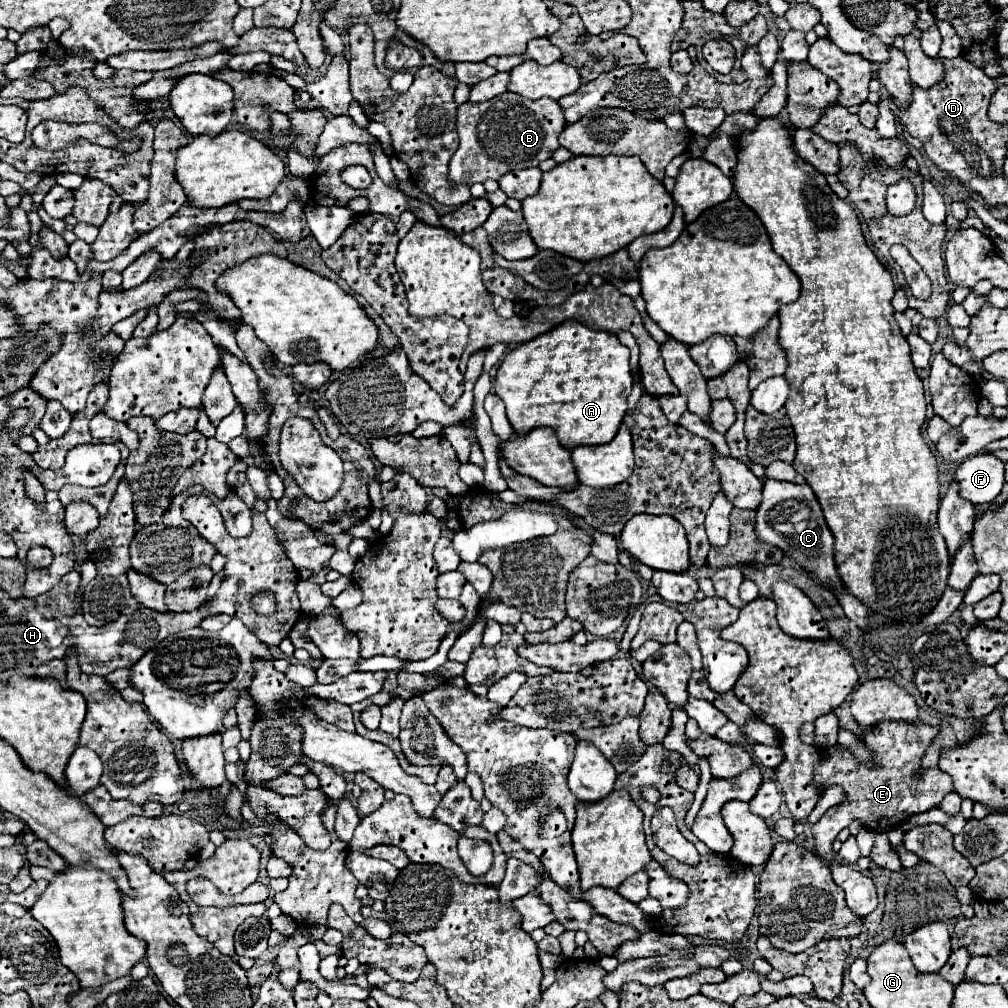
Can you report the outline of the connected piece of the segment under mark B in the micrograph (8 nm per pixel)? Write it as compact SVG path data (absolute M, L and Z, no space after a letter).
M503 93L485 103L463 103L457 111L459 149L449 163L451 185L475 185L487 179L499 179L515 169L537 167L559 147L557 137L565 127L563 111L557 101L547 97L531 101L515 93Z

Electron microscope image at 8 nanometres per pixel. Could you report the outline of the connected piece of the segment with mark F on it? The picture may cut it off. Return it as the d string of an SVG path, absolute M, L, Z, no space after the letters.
M979 453L965 459L953 477L959 485L959 495L973 505L993 501L1005 483L1003 479L1003 461L993 455Z

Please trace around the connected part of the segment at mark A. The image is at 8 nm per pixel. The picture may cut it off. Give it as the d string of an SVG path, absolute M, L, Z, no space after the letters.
M563 321L563 325L557 325L555 329L551 329L551 333L543 333L539 335L537 339L531 339L523 345L517 345L513 351L509 351L505 355L505 359L501 361L499 369L497 369L497 375L495 375L495 395L503 399L505 407L507 407L507 417L515 429L515 433L529 433L531 429L537 429L537 427L551 427L559 439L559 443L567 449L575 449L575 447L581 447L581 445L605 445L607 441L611 441L623 421L623 415L627 411L627 397L633 389L633 381L631 381L631 367L629 367L629 349L625 345L619 343L619 339L613 335L613 333L607 333L607 331L593 331L585 325L579 325L577 321Z

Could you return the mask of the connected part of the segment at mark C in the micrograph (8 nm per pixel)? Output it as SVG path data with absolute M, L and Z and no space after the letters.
M769 479L763 487L763 501L757 509L755 533L763 541L783 549L787 557L795 559L813 579L817 579L825 587L833 591L843 589L843 583L837 575L833 561L833 545L835 545L833 535L825 523L819 501L815 499L815 493L807 483L797 485L797 483L783 483L777 479Z

